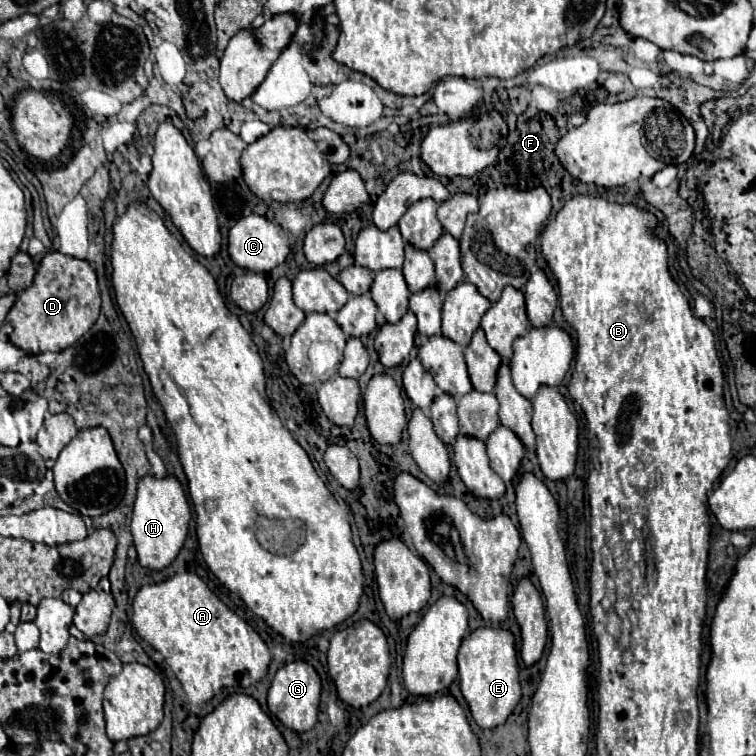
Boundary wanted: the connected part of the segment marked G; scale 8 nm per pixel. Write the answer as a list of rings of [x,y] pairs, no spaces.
[[[291,661],[285,663],[273,677],[273,683],[267,693],[267,705],[269,711],[275,713],[275,717],[289,729],[303,733],[309,731],[317,723],[317,711],[319,711],[319,699],[321,699],[321,679],[313,665],[307,661]]]

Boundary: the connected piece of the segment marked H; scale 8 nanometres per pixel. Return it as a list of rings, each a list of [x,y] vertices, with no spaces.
[[[145,475],[139,479],[133,517],[131,517],[131,533],[139,555],[139,563],[143,567],[155,571],[167,567],[183,547],[189,521],[191,521],[191,507],[187,503],[187,495],[181,483],[175,477],[165,475],[163,479],[157,479],[153,475]]]

